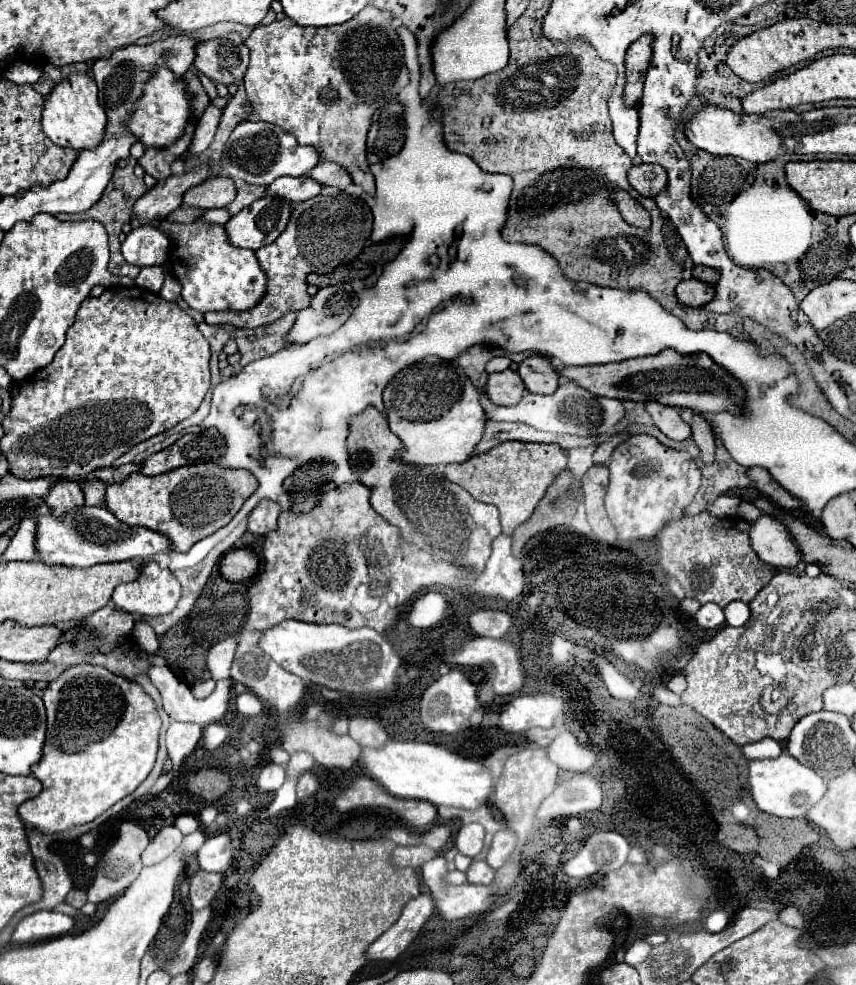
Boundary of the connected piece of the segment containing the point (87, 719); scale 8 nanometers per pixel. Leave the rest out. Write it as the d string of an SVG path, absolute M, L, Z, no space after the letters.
M78 664L68 668L58 680L48 684L42 700L48 714L48 732L42 760L32 766L32 774L42 782L42 792L36 798L26 800L18 808L18 814L28 826L34 826L44 834L52 834L94 820L118 800L132 794L148 778L158 754L162 720L154 700L140 684L116 676L102 666Z

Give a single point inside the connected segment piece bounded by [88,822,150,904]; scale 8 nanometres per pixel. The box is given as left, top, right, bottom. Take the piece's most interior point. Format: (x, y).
(121, 867)

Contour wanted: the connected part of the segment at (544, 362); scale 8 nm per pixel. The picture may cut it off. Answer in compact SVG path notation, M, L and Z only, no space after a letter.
M528 356L520 364L518 374L526 384L526 390L534 394L554 394L560 384L558 368L548 356Z

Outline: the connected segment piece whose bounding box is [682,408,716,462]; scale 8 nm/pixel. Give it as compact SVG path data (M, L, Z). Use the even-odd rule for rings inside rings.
M684 408L682 410L682 420L688 422L690 428L692 428L692 440L702 450L702 460L704 462L714 462L714 446L716 446L716 440L714 440L712 428L706 422L706 418L702 418L696 410Z

